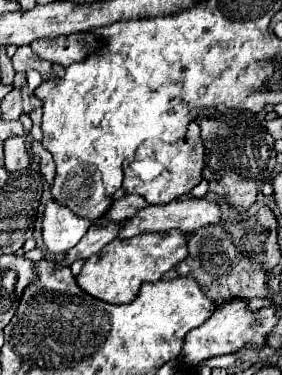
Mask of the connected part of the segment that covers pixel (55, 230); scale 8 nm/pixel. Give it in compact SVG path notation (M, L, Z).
M52 198L42 214L42 236L48 252L52 254L66 254L82 240L90 226L92 222L72 214L68 206L60 206L58 202L52 202Z

